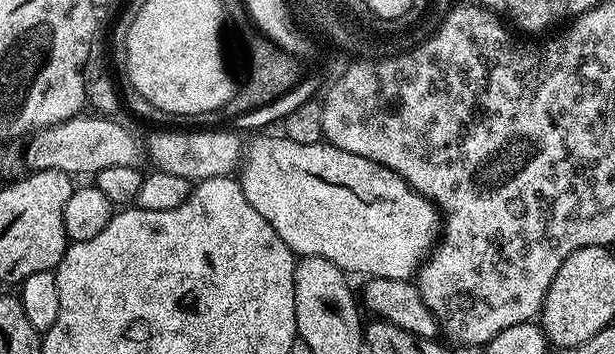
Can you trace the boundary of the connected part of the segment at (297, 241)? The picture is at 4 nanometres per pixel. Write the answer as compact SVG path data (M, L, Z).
M285 136L278 137L259 138L252 146L250 143L241 185L245 200L265 216L273 232L285 240L292 254L321 256L348 275L363 274L364 279L414 279L436 249L441 234L441 214L436 203L418 194L397 172L365 156L345 152L326 141L297 144Z

